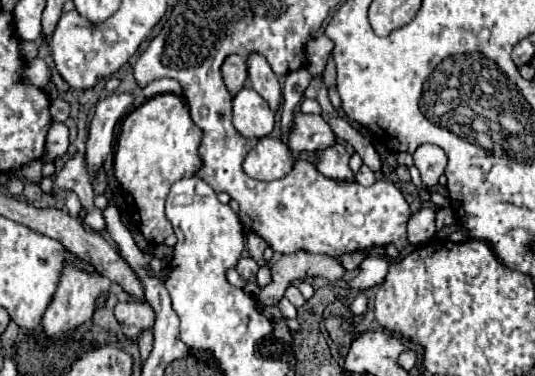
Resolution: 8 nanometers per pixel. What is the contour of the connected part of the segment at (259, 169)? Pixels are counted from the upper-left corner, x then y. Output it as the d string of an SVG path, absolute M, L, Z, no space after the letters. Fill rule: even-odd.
M263 137L245 157L243 171L261 181L285 177L293 167L293 155L281 139Z

